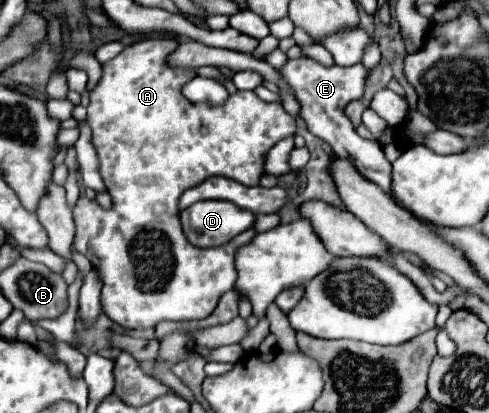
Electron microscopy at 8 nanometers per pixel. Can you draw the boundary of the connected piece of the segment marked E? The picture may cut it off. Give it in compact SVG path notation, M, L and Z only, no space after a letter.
M299 58L299 60L287 60L287 64L281 68L281 74L287 78L291 88L295 90L295 98L301 104L301 114L299 116L305 120L309 132L323 138L333 148L333 152L341 160L351 162L355 166L355 170L365 180L377 184L383 192L393 196L393 190L391 190L391 182L393 182L391 164L383 156L383 148L373 140L361 138L355 132L355 126L351 124L351 120L343 112L347 102L363 96L365 76L367 76L365 66L355 64L355 66L349 66L349 68L341 68L341 66L325 68L319 62L315 62L313 58Z

